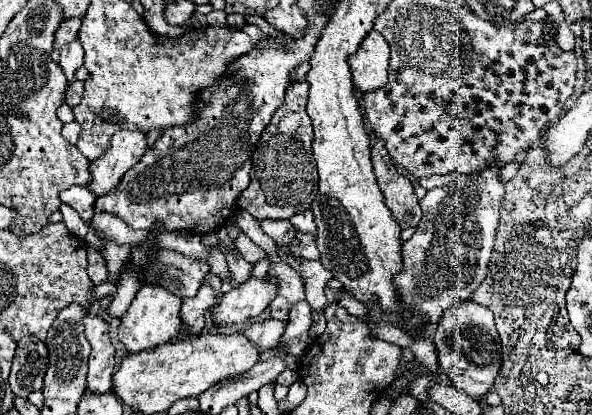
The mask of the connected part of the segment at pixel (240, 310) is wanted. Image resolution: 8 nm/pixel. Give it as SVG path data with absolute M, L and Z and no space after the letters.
M249 278L221 298L221 304L211 312L217 326L233 326L261 314L277 296L277 280Z

